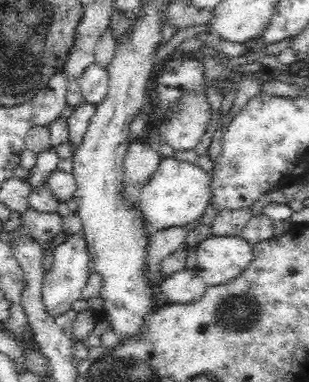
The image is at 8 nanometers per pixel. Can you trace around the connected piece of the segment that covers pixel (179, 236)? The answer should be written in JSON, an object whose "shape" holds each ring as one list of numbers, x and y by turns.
{"shape":[[188,224,178,227,171,227,166,230,158,230,150,237,150,253,148,253,148,276,153,277,152,273,158,271,159,261,178,249,185,246,188,237]]}

